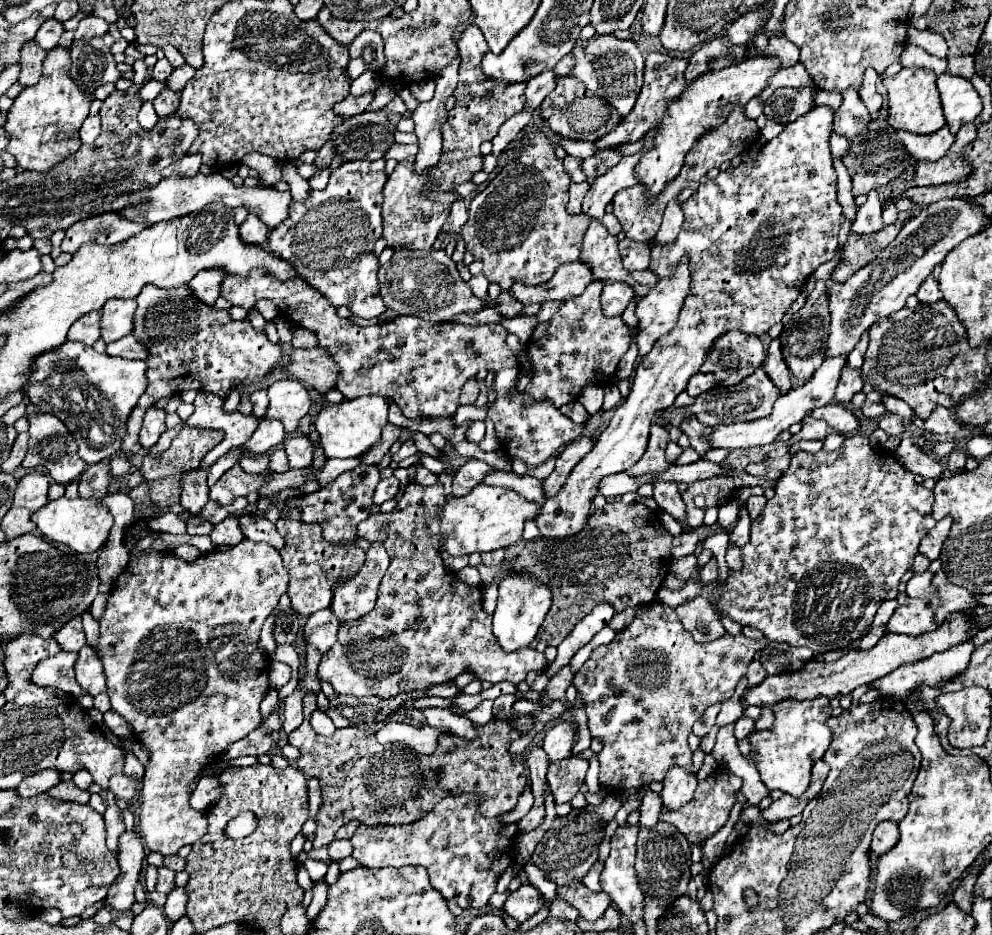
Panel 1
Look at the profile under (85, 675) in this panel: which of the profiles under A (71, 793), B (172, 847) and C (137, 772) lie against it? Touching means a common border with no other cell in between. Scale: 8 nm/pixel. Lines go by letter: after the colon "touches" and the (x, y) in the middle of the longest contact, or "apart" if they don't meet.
A: apart
B: touches (102, 669)
C: apart

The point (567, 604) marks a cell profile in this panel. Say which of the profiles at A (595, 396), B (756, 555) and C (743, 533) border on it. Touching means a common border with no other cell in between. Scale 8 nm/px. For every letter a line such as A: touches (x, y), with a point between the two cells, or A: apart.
A: apart
B: touches (657, 591)
C: apart

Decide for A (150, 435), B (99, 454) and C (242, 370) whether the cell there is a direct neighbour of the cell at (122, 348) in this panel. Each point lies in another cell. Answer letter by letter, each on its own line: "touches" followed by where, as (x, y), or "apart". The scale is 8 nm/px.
A: apart
B: touches (123, 357)
C: touches (141, 343)

